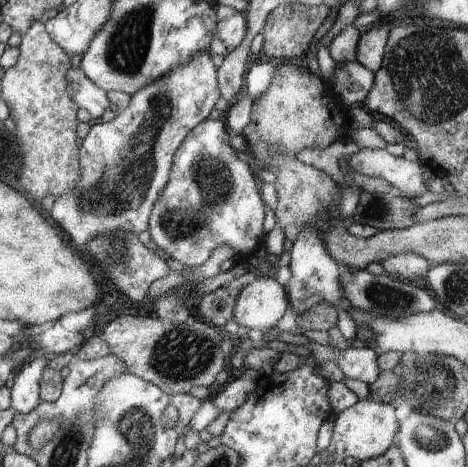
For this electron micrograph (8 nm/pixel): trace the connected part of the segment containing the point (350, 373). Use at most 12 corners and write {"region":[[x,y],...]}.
{"region":[[308,342],[320,360],[334,358],[348,379],[376,383],[377,353],[358,343],[330,350]]}

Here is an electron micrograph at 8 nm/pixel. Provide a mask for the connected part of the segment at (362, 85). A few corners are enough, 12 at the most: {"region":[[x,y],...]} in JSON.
{"region":[[358,62],[334,70],[335,94],[350,108],[362,105],[374,73]]}

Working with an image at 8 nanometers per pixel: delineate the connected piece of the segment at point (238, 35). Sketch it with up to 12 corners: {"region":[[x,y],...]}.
{"region":[[217,6],[217,38],[228,50],[244,41],[244,12]]}

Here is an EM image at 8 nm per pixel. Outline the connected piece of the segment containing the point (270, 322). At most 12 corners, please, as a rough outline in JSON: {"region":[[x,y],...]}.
{"region":[[274,273],[238,296],[234,322],[275,329],[290,300]]}

